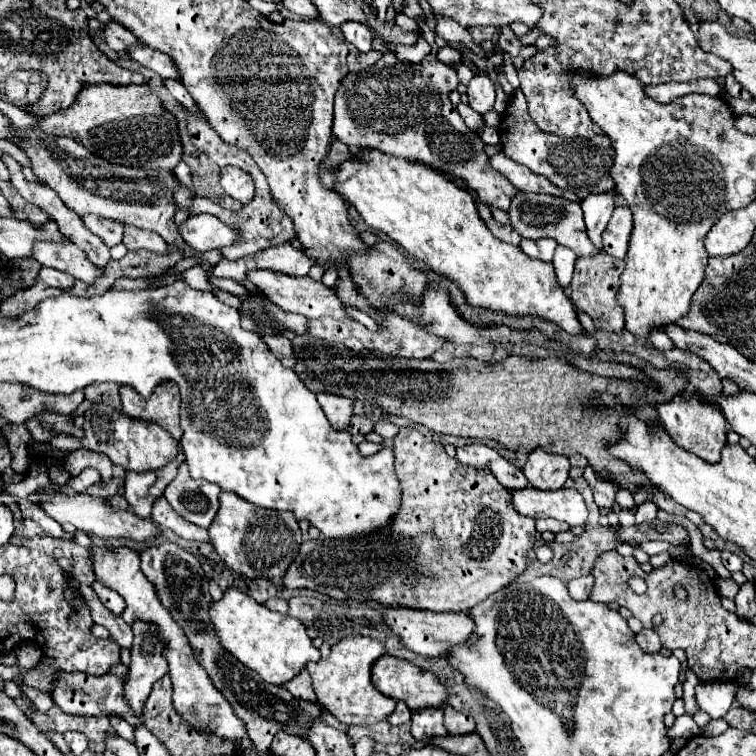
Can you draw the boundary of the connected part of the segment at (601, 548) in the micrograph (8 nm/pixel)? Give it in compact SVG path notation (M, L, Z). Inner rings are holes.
M579 477L579 479L569 479L569 481L565 483L565 487L577 489L577 491L583 495L585 503L587 503L589 519L587 519L587 523L585 523L585 531L583 531L579 537L575 537L575 541L571 541L571 543L555 543L555 541L551 541L550 543L540 539L538 546L548 545L551 547L551 549L553 549L553 559L551 559L549 563L539 563L539 559L535 557L535 551L531 549L531 551L529 551L529 565L527 565L527 571L519 577L519 581L531 581L531 579L541 577L541 575L553 575L553 577L559 577L561 581L567 583L569 579L587 575L587 573L593 569L593 563L599 559L601 553L613 551L613 549L617 549L617 545L621 543L617 529L613 529L613 527L601 527L601 525L599 525L599 509L597 509L597 505L593 503L593 495L591 495L591 489L589 489L587 481L585 481L583 477Z

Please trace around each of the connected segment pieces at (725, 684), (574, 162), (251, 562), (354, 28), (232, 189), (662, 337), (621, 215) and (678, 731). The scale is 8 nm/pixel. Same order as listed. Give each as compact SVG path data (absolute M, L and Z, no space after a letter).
M701 681L695 687L697 707L713 719L721 719L733 705L735 689L737 687L733 681Z
M517 89L511 95L511 101L507 105L507 111L501 117L499 123L499 133L501 133L501 147L503 153L513 159L519 165L525 165L527 169L545 175L553 185L561 189L571 189L579 199L587 197L591 193L603 193L603 191L613 191L613 179L609 175L611 169L611 151L605 147L595 147L589 139L585 137L555 137L553 133L543 133L535 121L531 121L527 113L527 103L523 93Z
M223 491L219 499L221 507L215 515L215 521L209 527L209 537L225 565L231 571L249 579L283 577L291 561L295 559L295 553L299 553L301 545L301 529L293 513L261 509L227 491Z
M349 21L349 23L343 23L343 25L341 25L341 31L343 31L345 39L347 39L353 47L357 47L361 53L371 51L371 47L373 47L373 33L371 33L369 27L365 27L365 25L361 25L361 23Z
M223 167L221 169L221 187L225 189L227 195L231 195L233 199L237 199L241 203L251 201L253 193L255 193L251 175L239 167Z
M663 331L663 333L653 333L651 335L651 341L649 341L655 349L659 349L659 351L669 351L669 349L673 349L675 345L673 345L673 341L669 339L669 335Z
M617 207L613 217L603 231L603 251L611 257L623 259L629 247L629 237L633 229L633 213L629 207Z
M685 713L685 715L681 715L681 717L677 717L677 719L675 719L675 725L673 725L667 733L669 733L669 737L671 737L671 739L675 739L675 737L681 737L681 739L691 739L691 737L699 735L701 731L699 731L699 727L695 725L693 717Z

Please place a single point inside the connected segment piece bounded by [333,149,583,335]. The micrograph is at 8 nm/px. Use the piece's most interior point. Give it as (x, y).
(437, 223)

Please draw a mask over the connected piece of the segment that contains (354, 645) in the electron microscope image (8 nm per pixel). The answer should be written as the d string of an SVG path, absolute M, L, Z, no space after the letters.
M345 637L331 647L329 657L307 663L317 701L325 705L337 721L345 725L375 725L395 709L395 701L371 685L371 665L379 655L385 655L383 643L369 637Z

